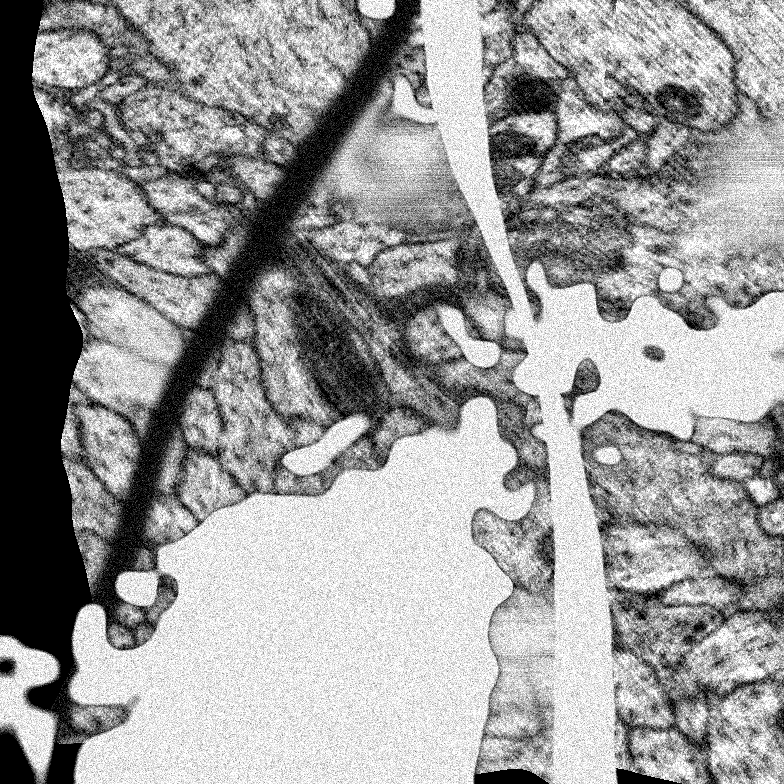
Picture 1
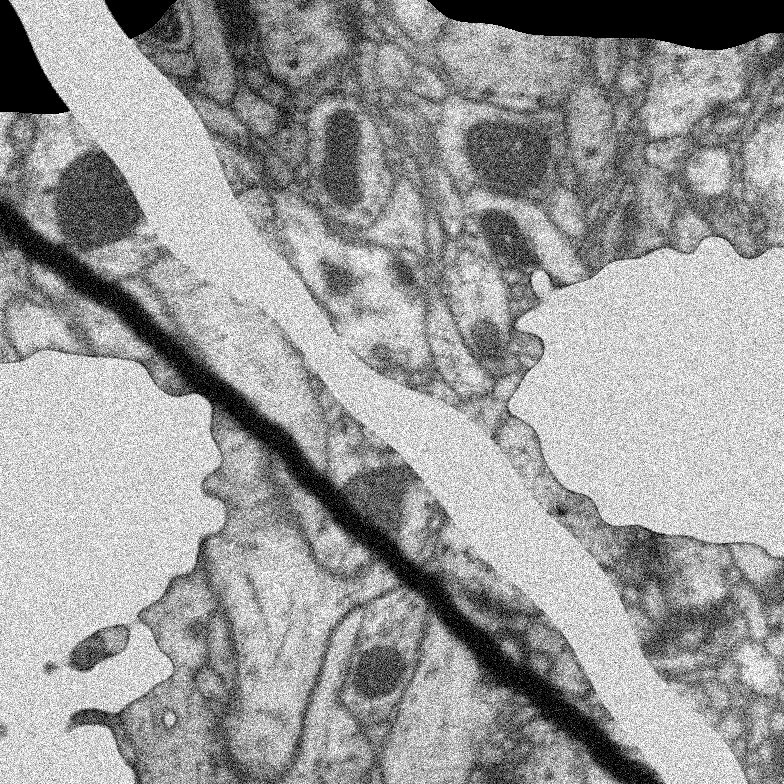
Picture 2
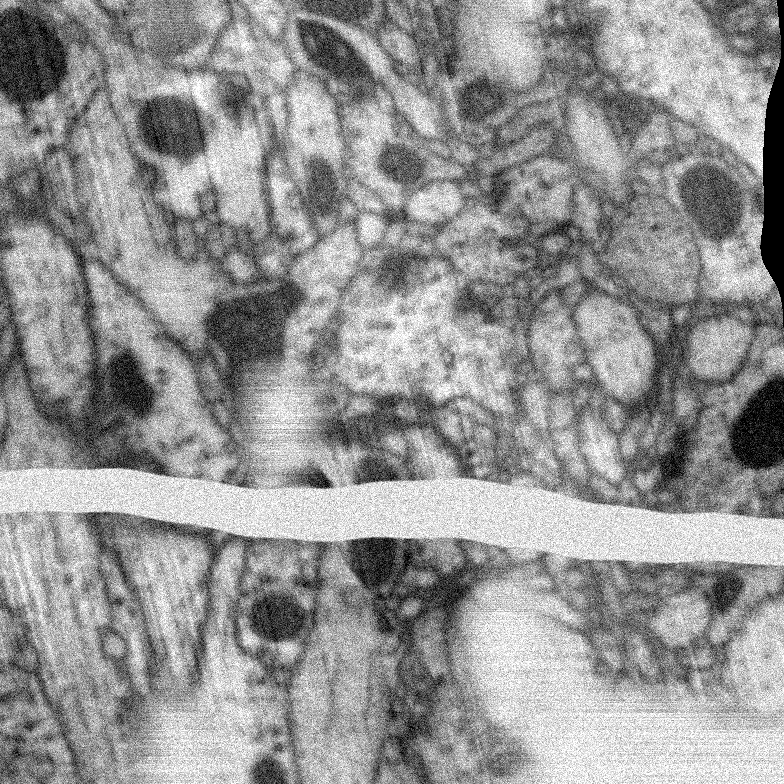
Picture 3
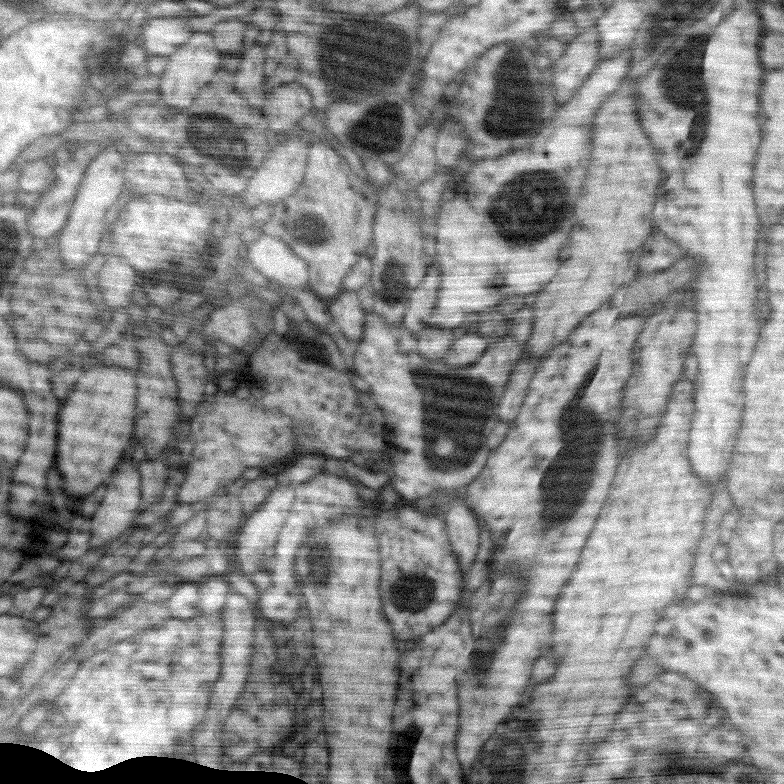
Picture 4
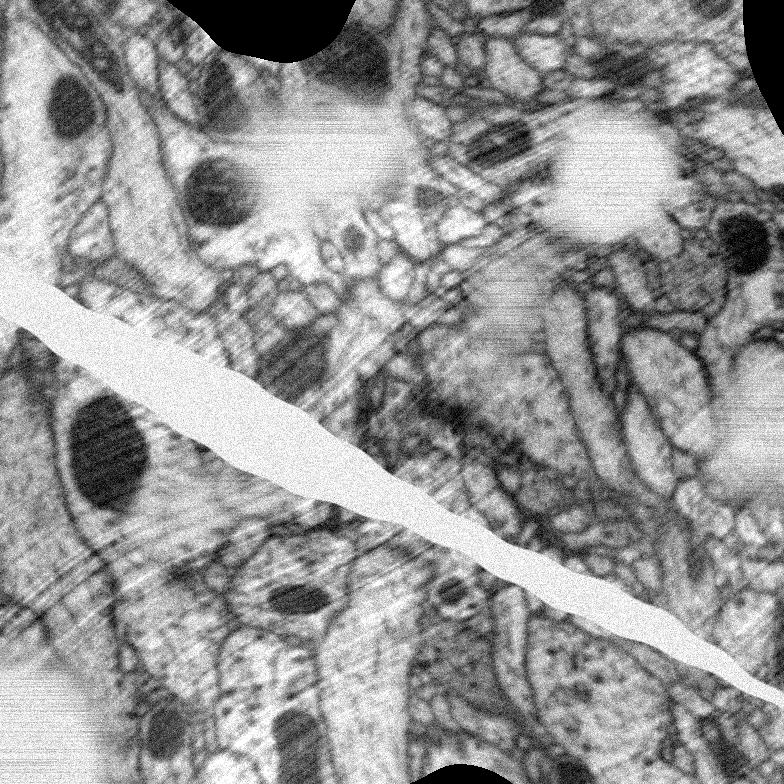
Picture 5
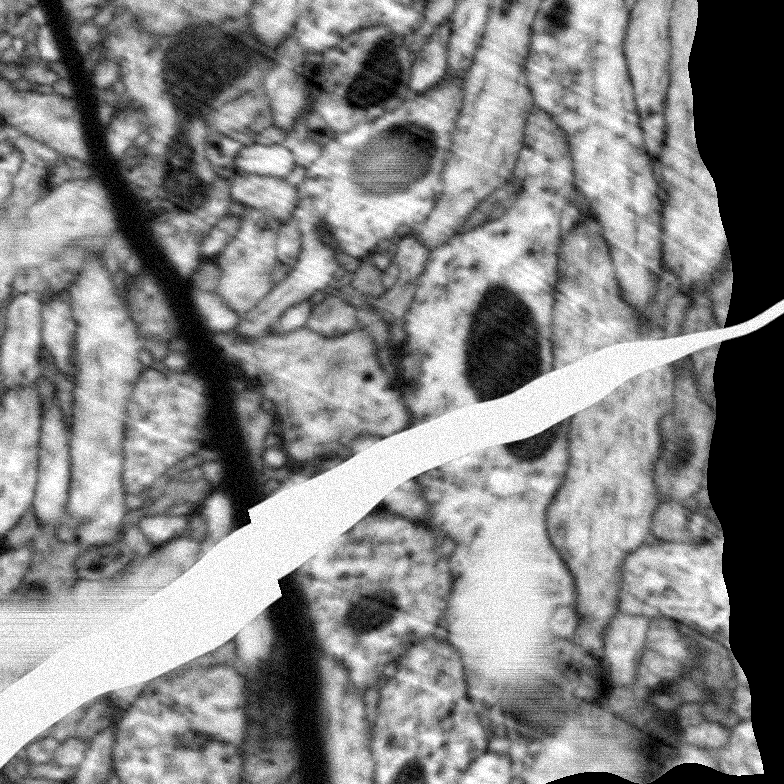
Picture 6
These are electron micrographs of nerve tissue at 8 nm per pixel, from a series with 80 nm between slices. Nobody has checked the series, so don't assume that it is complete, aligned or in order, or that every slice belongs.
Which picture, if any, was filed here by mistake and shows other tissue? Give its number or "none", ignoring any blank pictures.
1

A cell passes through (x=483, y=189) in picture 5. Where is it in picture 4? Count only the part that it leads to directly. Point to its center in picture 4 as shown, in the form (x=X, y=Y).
(x=284, y=169)

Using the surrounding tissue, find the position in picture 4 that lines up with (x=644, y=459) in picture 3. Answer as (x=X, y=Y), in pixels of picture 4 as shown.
(x=67, y=532)

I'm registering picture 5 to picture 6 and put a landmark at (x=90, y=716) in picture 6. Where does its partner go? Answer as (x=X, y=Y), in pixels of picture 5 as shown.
(x=671, y=672)

